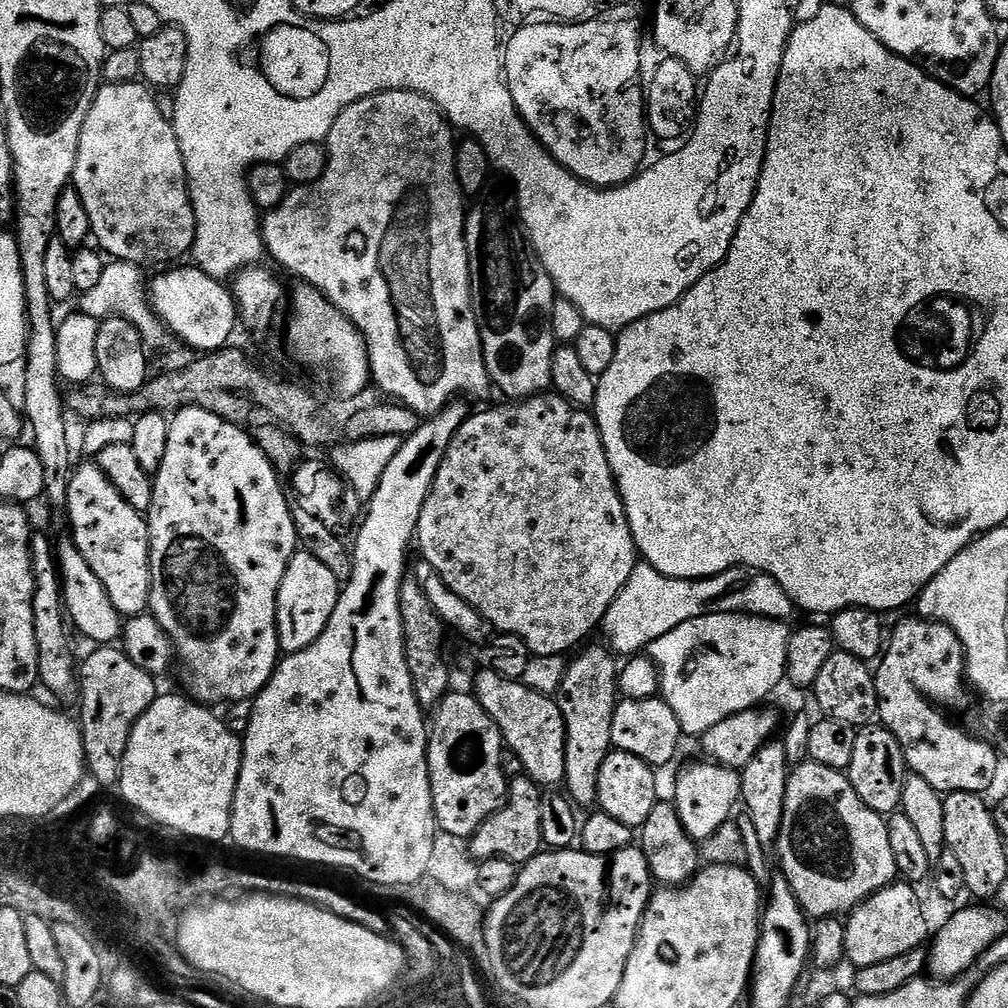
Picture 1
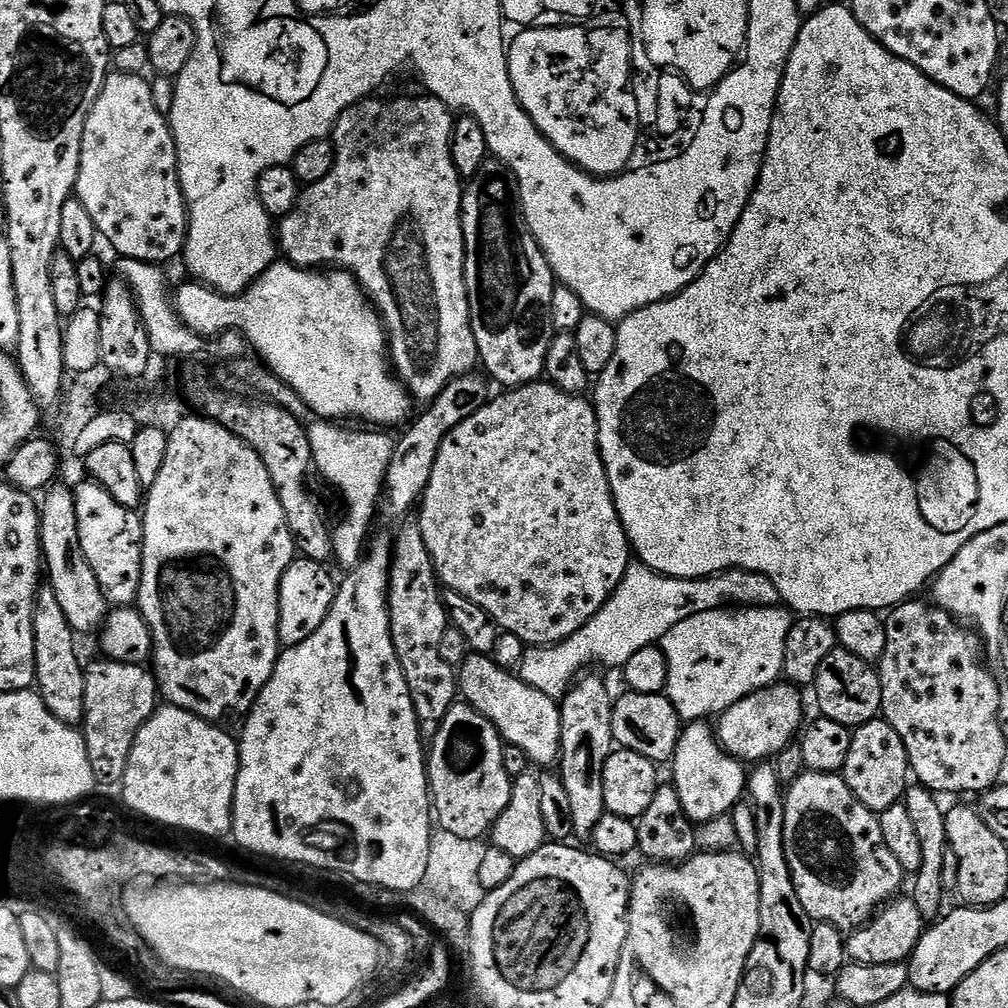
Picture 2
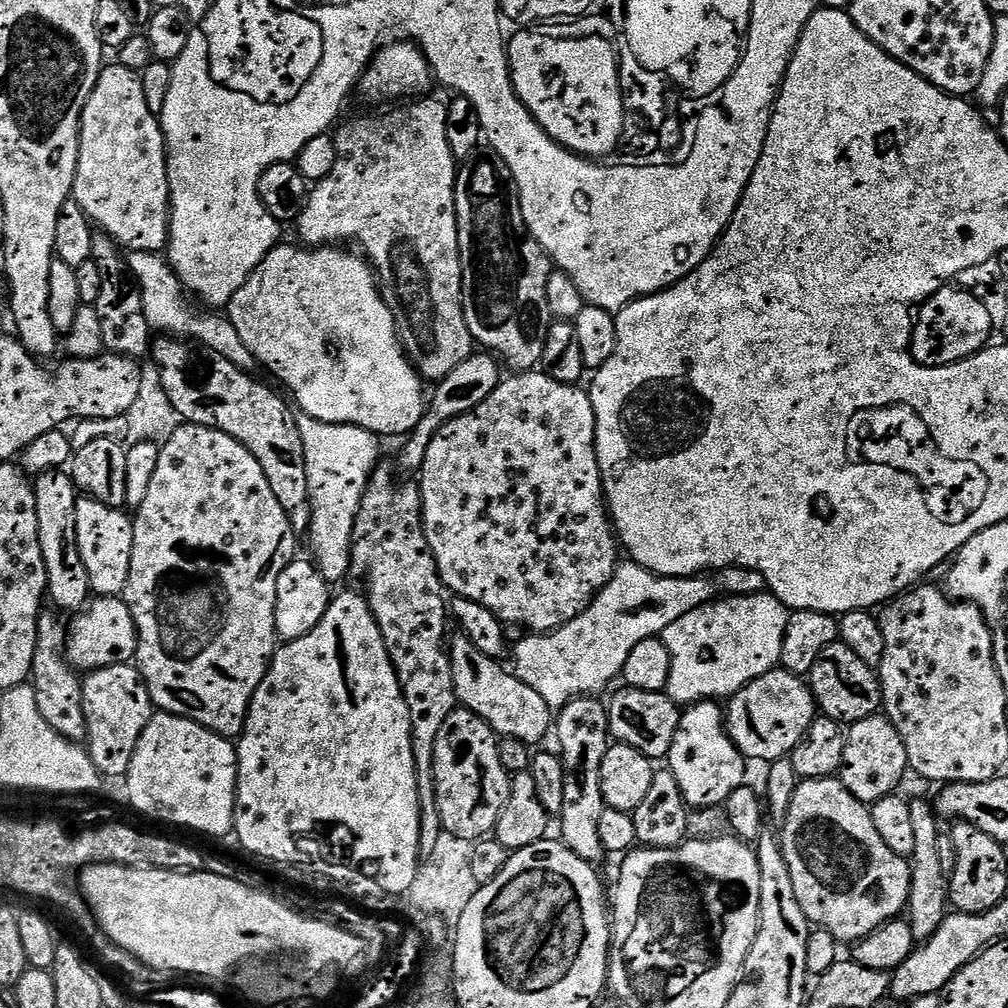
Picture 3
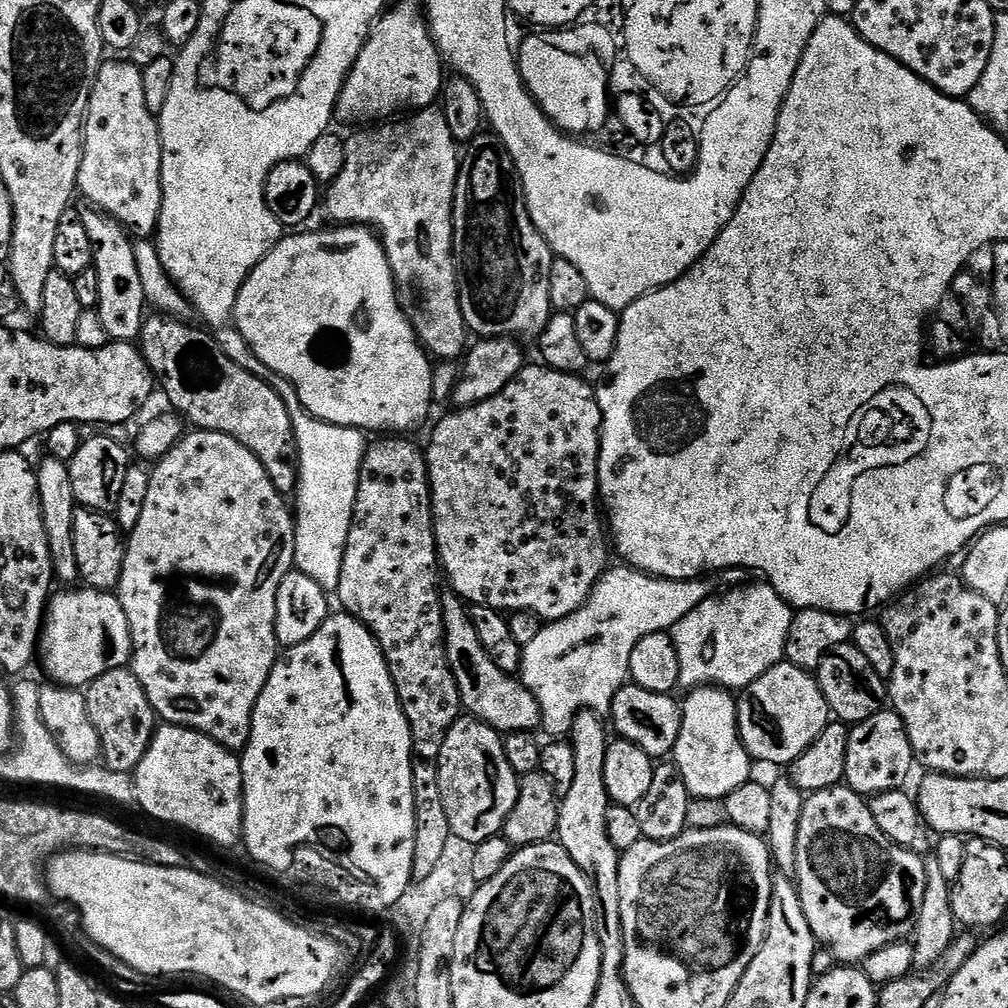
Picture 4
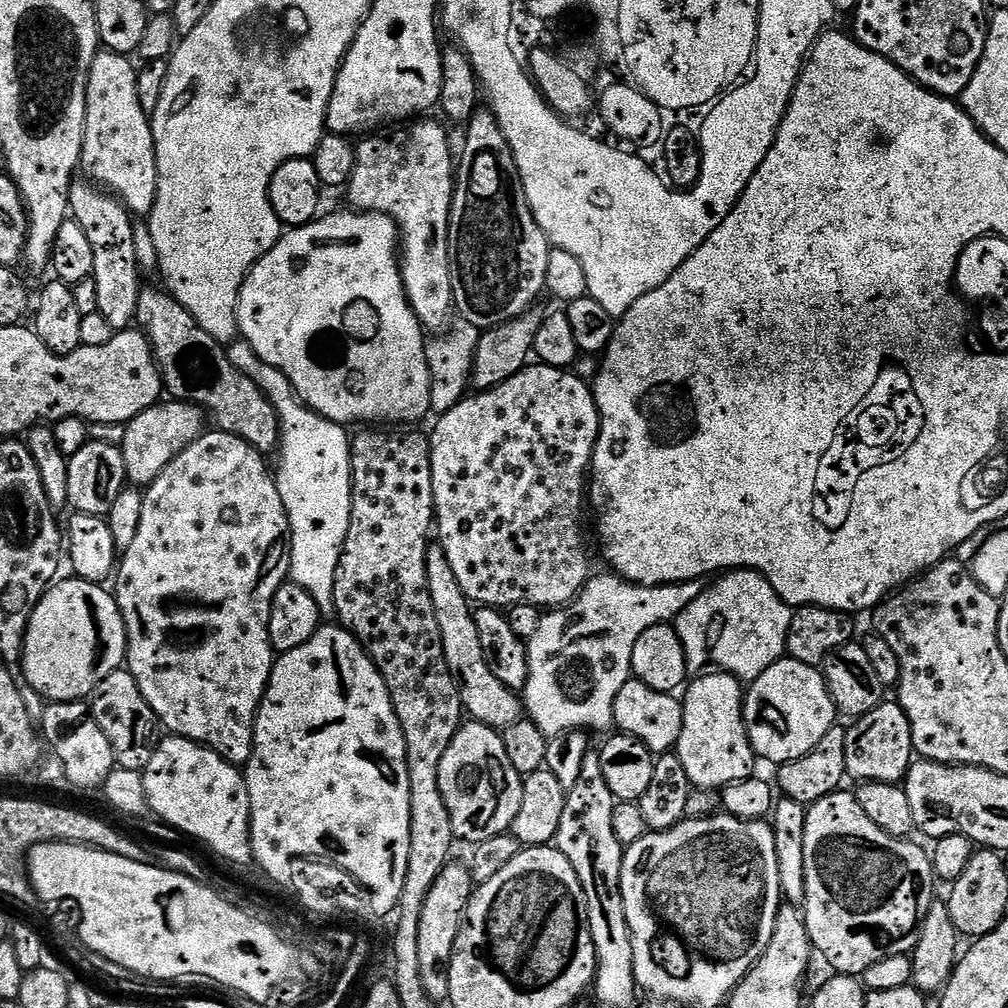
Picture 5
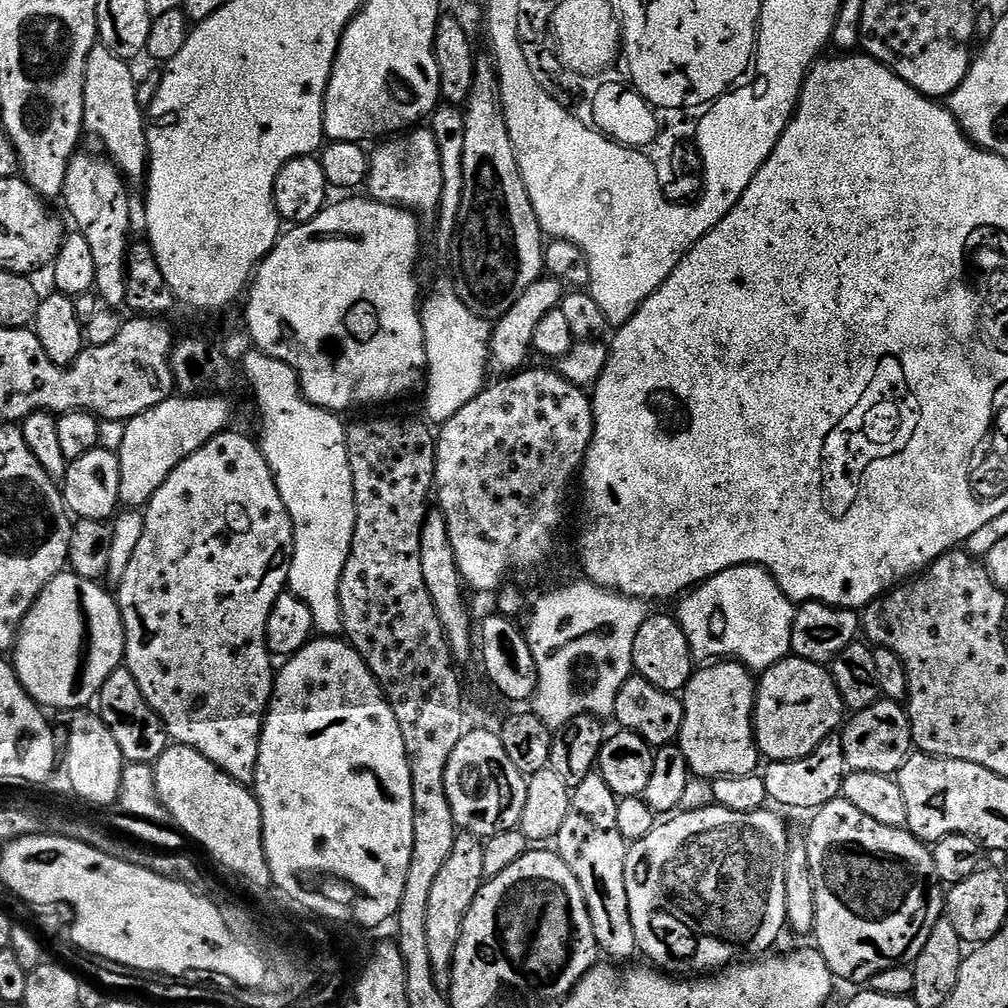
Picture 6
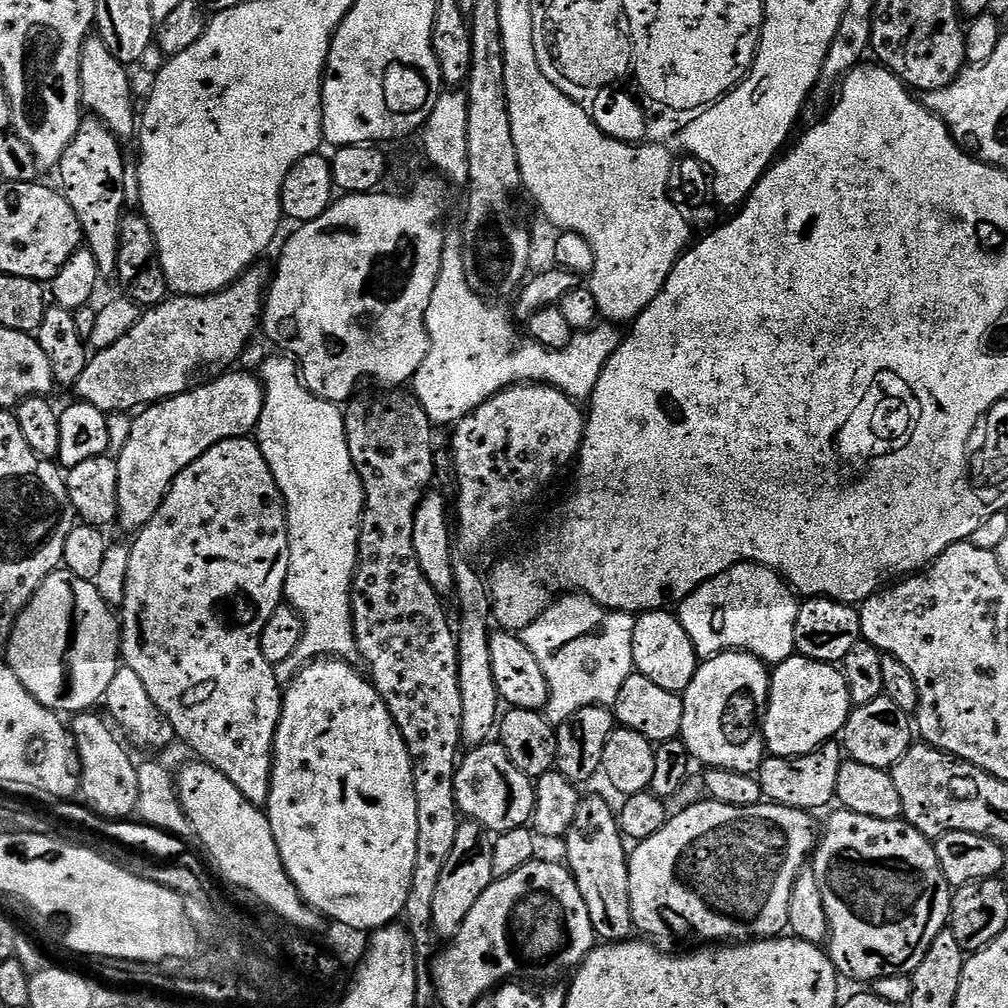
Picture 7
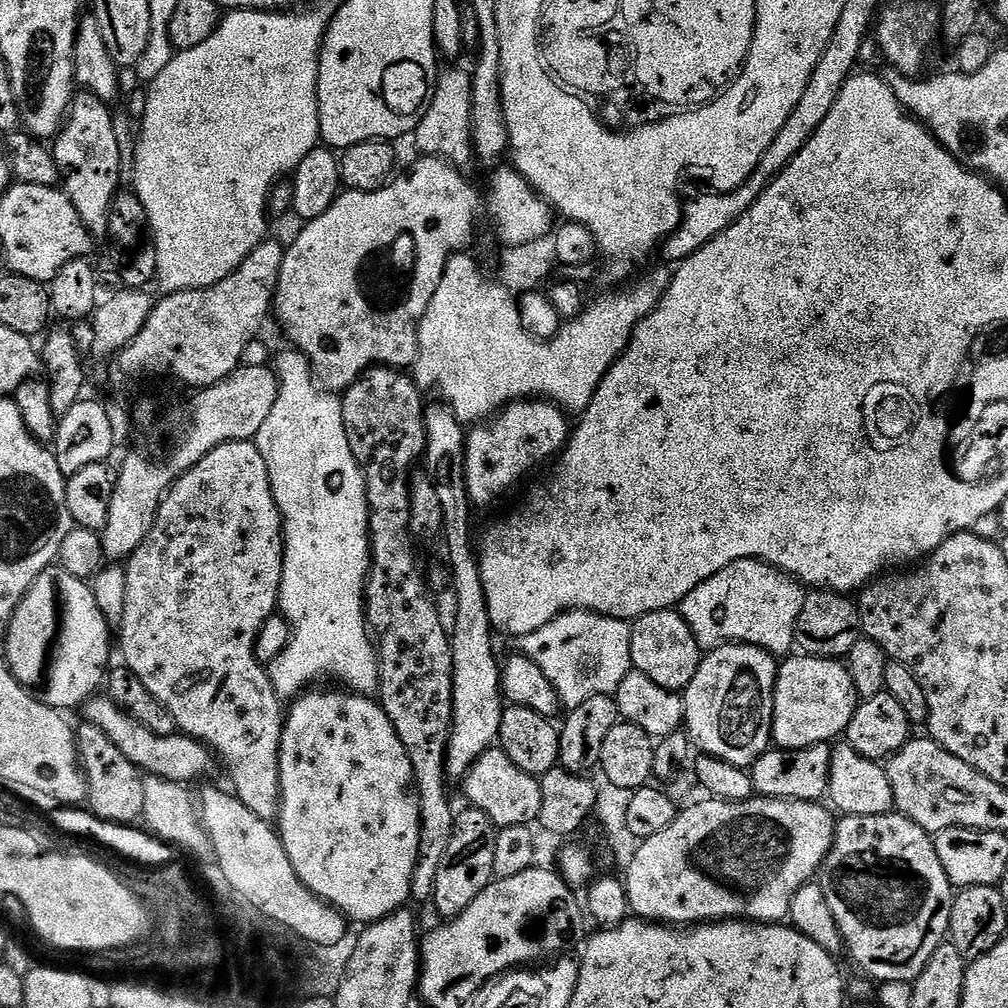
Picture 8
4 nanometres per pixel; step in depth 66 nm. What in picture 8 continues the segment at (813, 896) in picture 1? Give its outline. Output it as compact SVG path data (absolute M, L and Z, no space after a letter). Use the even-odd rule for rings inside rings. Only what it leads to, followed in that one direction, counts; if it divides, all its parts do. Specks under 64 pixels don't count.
M899 814L887 816L846 816L839 817L836 826L836 837L832 840L832 849L828 857L820 863L818 873L818 885L826 898L826 906L830 906L830 914L834 914L834 922L840 931L839 939L844 940L852 960L861 968L865 977L876 982L889 984L890 982L911 982L922 974L926 962L931 958L932 952L940 944L945 943L948 936L948 923L952 913L952 902L954 899L954 885L946 878L946 870L942 870L942 862L938 862L936 853L936 841L922 826L918 826L913 820Z

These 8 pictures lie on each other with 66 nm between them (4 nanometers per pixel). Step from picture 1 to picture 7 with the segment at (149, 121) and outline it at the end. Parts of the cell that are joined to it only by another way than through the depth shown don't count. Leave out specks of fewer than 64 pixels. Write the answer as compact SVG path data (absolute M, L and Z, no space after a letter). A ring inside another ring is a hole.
M89 35L82 46L82 54L80 55L80 102L85 109L88 108L93 117L101 120L117 138L125 138L124 136L135 137L138 132L138 108L132 105L132 80L128 77L129 69L121 60L114 58L114 54L110 54L106 42L102 42L99 35Z

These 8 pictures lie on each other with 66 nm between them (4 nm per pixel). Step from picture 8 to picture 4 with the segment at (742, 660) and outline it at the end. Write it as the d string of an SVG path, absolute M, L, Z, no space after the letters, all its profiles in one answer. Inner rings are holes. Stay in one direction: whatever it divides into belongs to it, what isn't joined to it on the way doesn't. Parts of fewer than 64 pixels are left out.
M705 686L693 688L682 700L682 726L678 742L672 748L671 759L686 782L689 797L697 800L723 800L738 786L753 779L754 761L740 741L740 727L736 713L737 697L727 688Z

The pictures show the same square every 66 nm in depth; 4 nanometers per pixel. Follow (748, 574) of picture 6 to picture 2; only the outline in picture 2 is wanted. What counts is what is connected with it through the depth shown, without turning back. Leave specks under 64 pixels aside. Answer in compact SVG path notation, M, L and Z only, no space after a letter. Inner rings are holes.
M733 606L694 614L671 628L662 641L668 663L666 695L681 721L704 722L719 717L742 698L777 683L784 670L786 638L793 623L793 613L784 606Z

